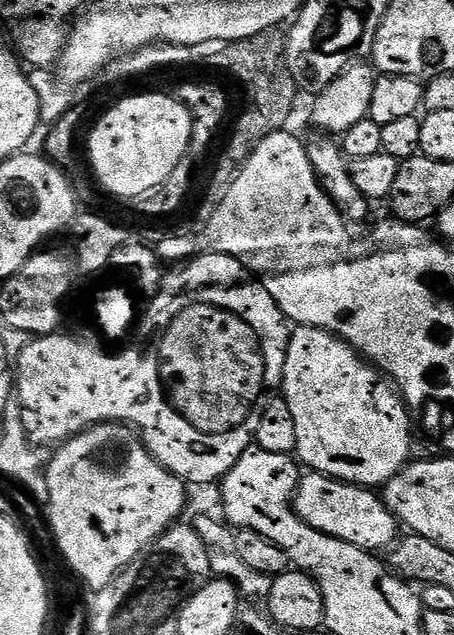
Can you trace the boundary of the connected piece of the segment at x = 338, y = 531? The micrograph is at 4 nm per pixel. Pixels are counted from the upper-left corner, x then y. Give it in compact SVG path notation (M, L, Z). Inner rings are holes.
M310 471L299 480L298 490L294 492L294 510L301 521L308 523L308 527L352 547L367 551L389 550L399 540L400 522L385 500L374 493L377 492L373 488L336 481L333 477L325 477L323 473Z

